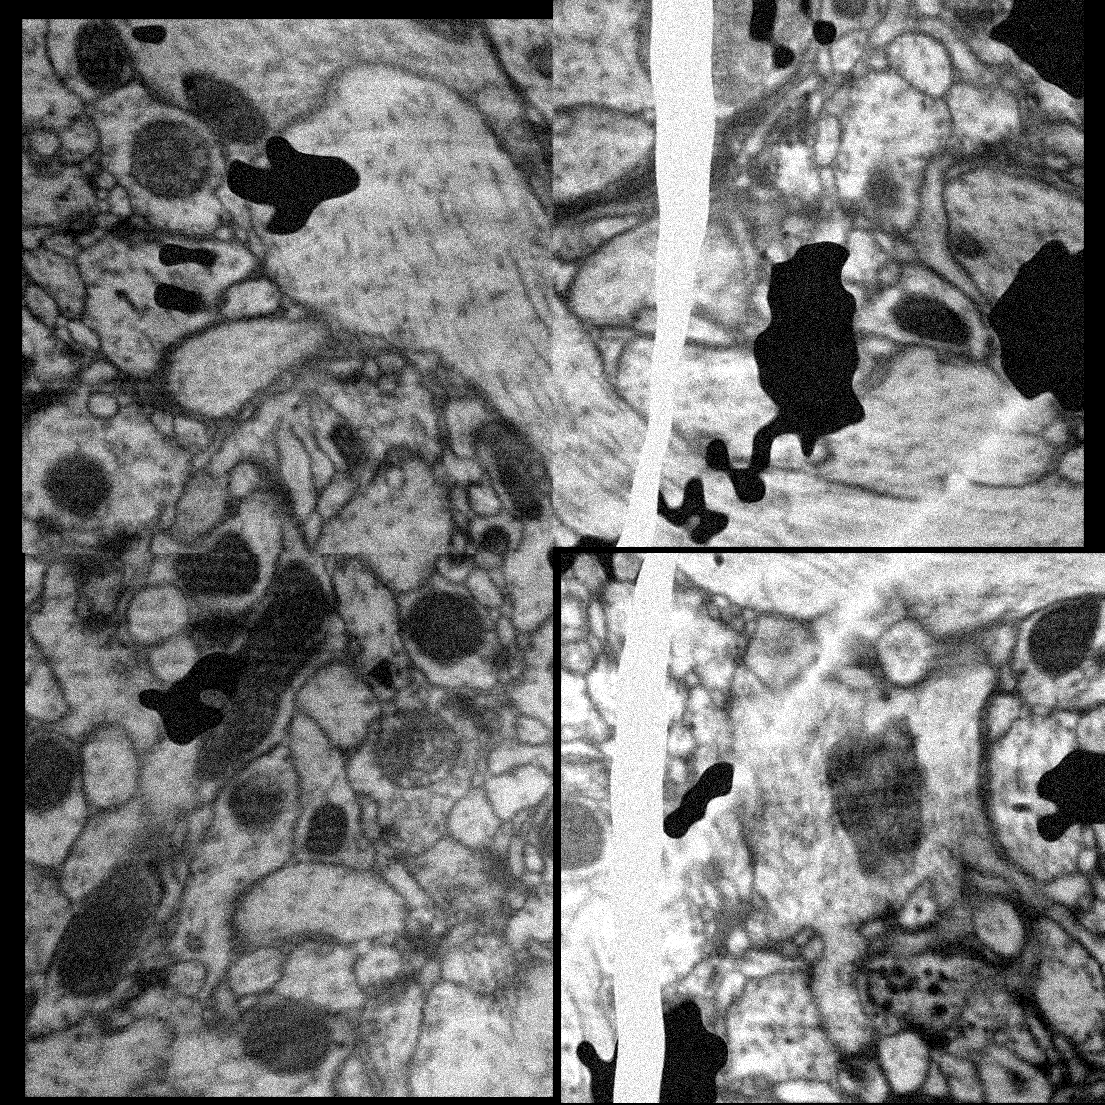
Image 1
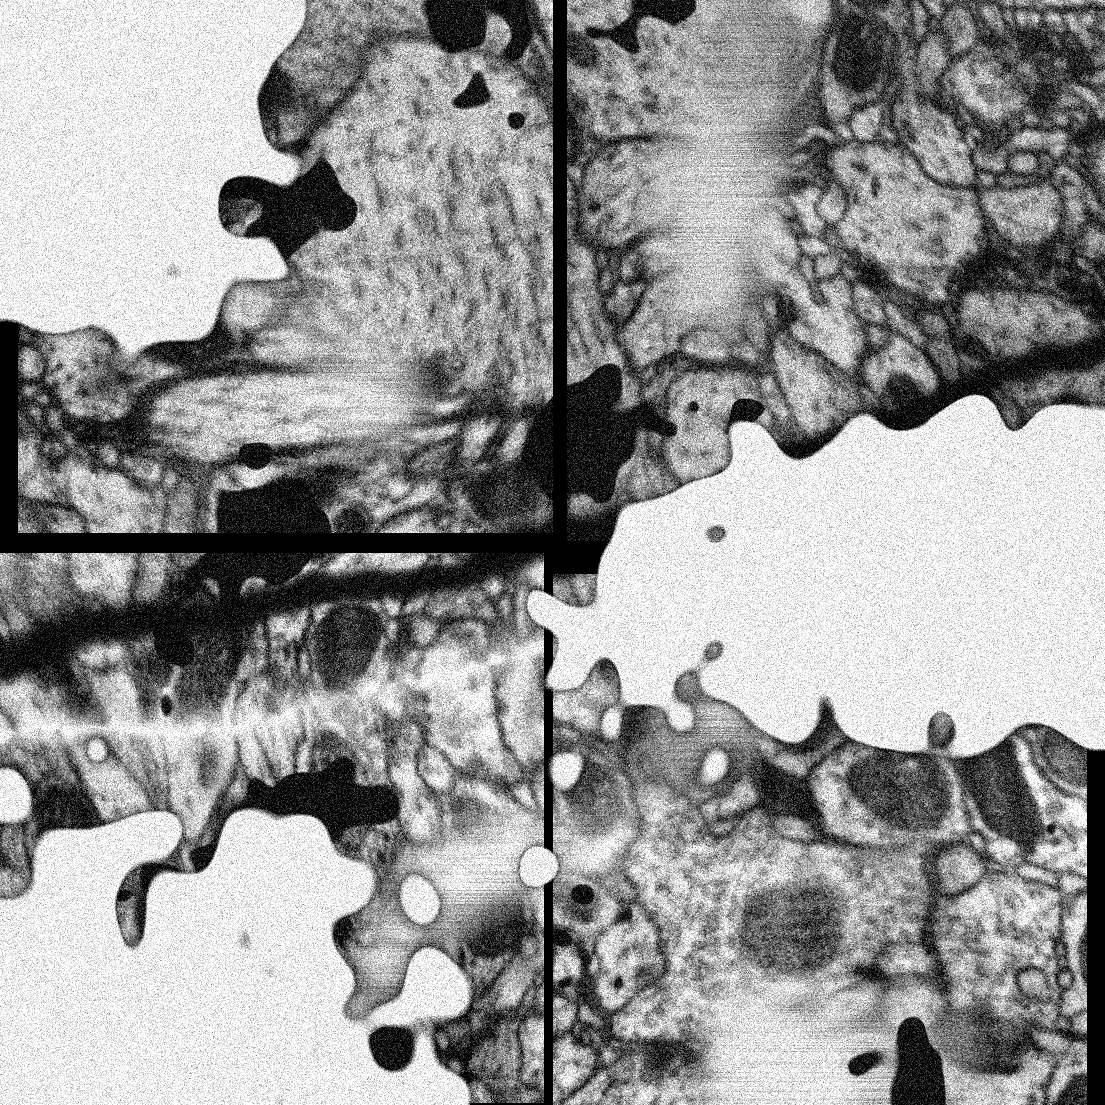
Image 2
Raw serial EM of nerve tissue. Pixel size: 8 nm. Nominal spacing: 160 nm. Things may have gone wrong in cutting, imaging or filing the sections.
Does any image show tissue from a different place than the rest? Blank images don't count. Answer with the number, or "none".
none

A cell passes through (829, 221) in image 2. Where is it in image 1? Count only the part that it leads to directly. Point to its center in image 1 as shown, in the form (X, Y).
(828, 131)

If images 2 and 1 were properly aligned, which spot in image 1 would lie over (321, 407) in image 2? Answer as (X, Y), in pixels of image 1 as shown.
(297, 336)

